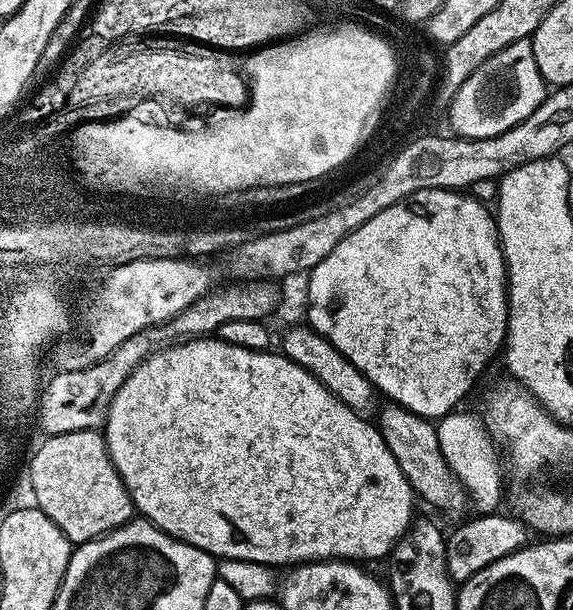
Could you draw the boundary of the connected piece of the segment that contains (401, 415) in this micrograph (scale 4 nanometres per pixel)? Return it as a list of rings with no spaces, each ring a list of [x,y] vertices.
[[[388,406],[384,417],[378,420],[378,427],[384,437],[388,448],[394,454],[402,474],[408,479],[412,491],[421,501],[424,500],[432,508],[449,508],[456,511],[460,505],[465,504],[465,491],[454,477],[450,465],[443,456],[442,446],[439,445],[437,425],[423,420],[423,415],[409,412],[399,406]]]

